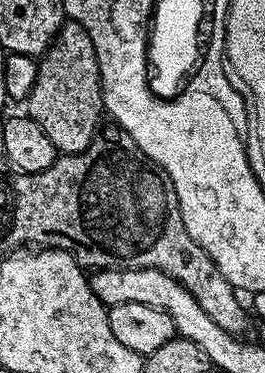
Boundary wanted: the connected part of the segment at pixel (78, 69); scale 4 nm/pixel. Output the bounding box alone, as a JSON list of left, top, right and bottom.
[28,21,104,155]

